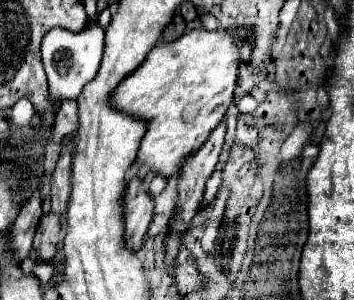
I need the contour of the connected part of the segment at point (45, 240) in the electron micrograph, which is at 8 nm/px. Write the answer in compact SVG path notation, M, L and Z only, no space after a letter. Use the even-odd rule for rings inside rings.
M44 213L34 235L34 249L40 261L52 261L56 257L58 243L62 243L62 217L56 213Z

